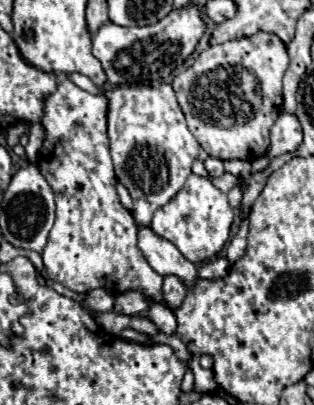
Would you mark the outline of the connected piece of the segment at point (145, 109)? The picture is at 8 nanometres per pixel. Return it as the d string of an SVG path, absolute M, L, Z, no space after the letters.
M68 76L78 88L90 94L102 94L108 100L108 138L116 178L126 186L134 200L136 224L152 224L152 216L184 186L192 174L192 162L200 154L200 144L186 126L184 112L176 104L176 94L167 83L120 84L114 90L100 90L88 76Z

